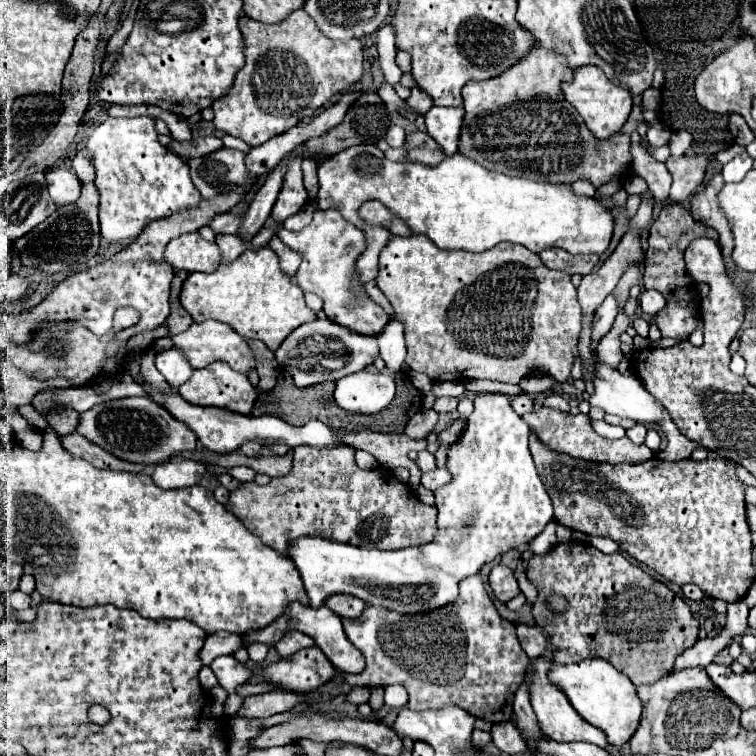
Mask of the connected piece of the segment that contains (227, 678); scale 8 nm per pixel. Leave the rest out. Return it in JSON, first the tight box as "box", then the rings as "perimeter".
{"box":[210,656,252,692],"perimeter":[[[218,656],[212,660],[210,668],[216,674],[218,684],[222,684],[228,692],[234,692],[236,686],[248,682],[248,678],[252,676],[252,670],[240,664],[234,656]]]}

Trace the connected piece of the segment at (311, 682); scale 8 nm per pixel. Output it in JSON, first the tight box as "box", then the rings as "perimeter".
{"box":[260,648,334,692],"perimeter":[[[306,648],[260,670],[264,682],[290,692],[310,692],[334,676],[334,666],[320,648]]]}

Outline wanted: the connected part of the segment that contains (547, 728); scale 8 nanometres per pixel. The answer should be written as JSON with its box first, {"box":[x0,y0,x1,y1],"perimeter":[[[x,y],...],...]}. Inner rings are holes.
{"box":[530,658,610,750],"perimeter":[[[538,658],[536,666],[534,666],[534,680],[532,680],[532,688],[530,688],[530,700],[532,700],[532,708],[538,716],[538,726],[542,730],[544,736],[558,740],[558,742],[588,742],[594,746],[600,746],[604,750],[610,748],[606,734],[598,728],[594,728],[592,724],[588,724],[586,720],[582,720],[578,716],[578,712],[574,712],[574,708],[570,706],[570,702],[566,700],[566,696],[562,696],[562,692],[558,692],[558,688],[554,688],[548,680],[546,680],[546,668],[550,668],[550,662],[546,658]]]}

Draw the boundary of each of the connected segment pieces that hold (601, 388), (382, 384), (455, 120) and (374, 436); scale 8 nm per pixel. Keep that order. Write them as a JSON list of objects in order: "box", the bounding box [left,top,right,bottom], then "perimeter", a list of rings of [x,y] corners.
[{"box":[590,362,664,426],"perimeter":[[[596,362],[596,378],[594,378],[594,394],[590,398],[592,406],[600,406],[608,414],[616,414],[620,418],[630,418],[636,424],[658,426],[664,414],[664,406],[640,384],[636,376],[622,376],[618,370],[602,366]]]},{"box":[334,372,396,414],"perimeter":[[[356,372],[336,382],[334,398],[342,410],[360,412],[360,414],[376,414],[390,406],[394,400],[396,386],[390,374],[376,372]]]},{"box":[424,106,464,156],"perimeter":[[[432,106],[424,114],[428,134],[440,144],[440,148],[446,152],[446,156],[450,156],[458,150],[458,132],[460,132],[462,118],[464,118],[462,106],[456,106],[456,108]]]},{"box":[338,432,426,468],"perimeter":[[[338,432],[338,436],[342,436],[342,440],[346,440],[346,444],[350,444],[356,450],[366,450],[370,452],[380,464],[388,466],[388,468],[396,468],[396,466],[404,466],[404,456],[410,450],[424,450],[426,448],[426,440],[410,440],[406,434],[380,434],[380,432],[358,432],[358,434],[342,434]]]}]

